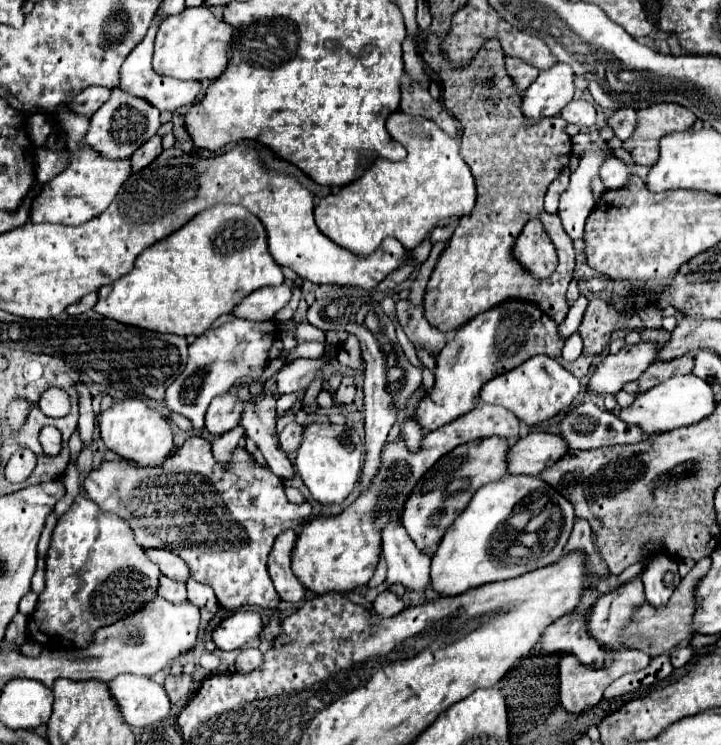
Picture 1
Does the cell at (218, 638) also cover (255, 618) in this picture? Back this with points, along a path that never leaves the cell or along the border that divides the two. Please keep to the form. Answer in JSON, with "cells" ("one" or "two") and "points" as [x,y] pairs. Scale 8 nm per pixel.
{"cells":"one","points":[[236,631]]}

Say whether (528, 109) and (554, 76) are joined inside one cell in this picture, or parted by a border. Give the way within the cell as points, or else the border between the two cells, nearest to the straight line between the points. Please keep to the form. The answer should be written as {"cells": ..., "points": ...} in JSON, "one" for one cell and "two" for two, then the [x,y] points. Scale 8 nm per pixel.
{"cells":"one","points":[[543,93]]}

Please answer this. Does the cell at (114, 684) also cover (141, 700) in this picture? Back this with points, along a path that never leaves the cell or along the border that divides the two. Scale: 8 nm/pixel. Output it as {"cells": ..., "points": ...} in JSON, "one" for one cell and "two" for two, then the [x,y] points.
{"cells":"one","points":[[128,692]]}

